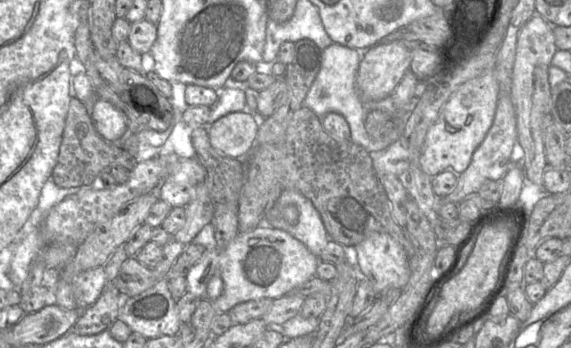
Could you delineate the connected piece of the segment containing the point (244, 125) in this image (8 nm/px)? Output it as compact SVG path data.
M234 112L218 119L211 126L205 125L208 131L212 147L220 154L231 158L237 158L244 164L247 163L247 157L255 147L260 118L257 114Z

